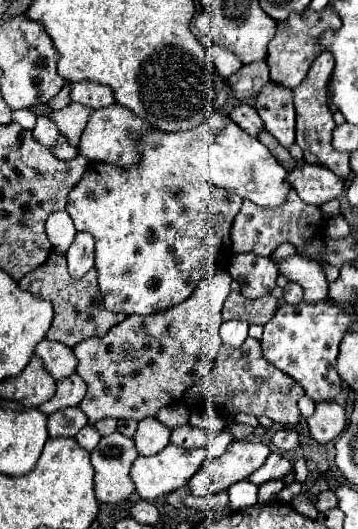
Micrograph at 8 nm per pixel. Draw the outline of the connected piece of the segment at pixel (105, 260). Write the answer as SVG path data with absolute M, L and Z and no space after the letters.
M216 112L208 120L204 120L200 126L180 132L160 132L156 128L150 128L146 136L138 138L138 144L136 146L138 146L138 152L140 152L142 158L134 166L120 168L120 166L110 166L106 162L90 162L90 166L86 168L86 174L82 176L82 180L78 182L78 186L74 186L74 190L70 190L66 210L72 216L76 230L90 232L94 236L94 240L96 240L98 284L100 284L100 290L102 290L104 306L108 310L124 312L124 314L140 314L140 316L154 314L154 312L166 312L168 308L184 302L188 296L190 298L192 292L198 288L198 282L202 282L204 278L208 278L214 272L218 272L218 268L222 270L224 252L226 252L226 260L230 260L230 256L232 256L232 250L230 250L230 226L232 226L234 216L238 214L238 210L242 206L242 198L238 194L234 194L234 192L222 190L222 188L218 188L218 186L214 186L214 184L208 182L208 174L212 174L212 170L214 170L214 146L216 146L216 138L222 132L222 128L226 128L226 122L228 122L226 118L228 118L228 114Z

